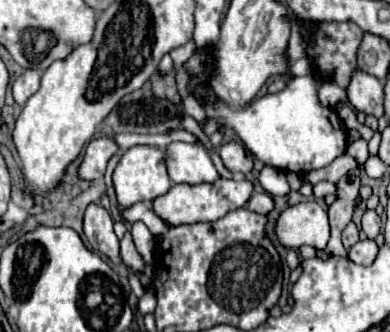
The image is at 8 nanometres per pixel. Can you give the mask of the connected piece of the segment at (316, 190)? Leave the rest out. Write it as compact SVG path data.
M321 181L321 183L317 183L315 187L313 187L313 195L315 195L315 199L323 199L323 197L327 197L327 195L331 195L331 193L335 193L337 191L337 185L335 183L327 183L327 181Z

